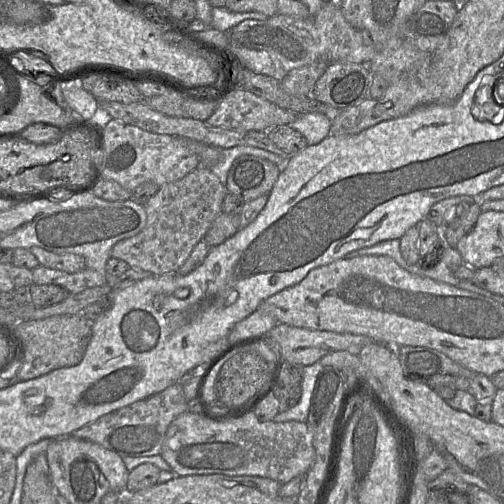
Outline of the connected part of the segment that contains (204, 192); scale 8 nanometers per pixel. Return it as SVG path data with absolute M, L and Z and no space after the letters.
M198 166L182 179L159 187L144 205L147 221L145 228L137 235L117 242L111 256L128 263L131 268L139 268L153 275L177 272L190 256L193 248L204 239L215 219L222 213L227 189L210 168Z

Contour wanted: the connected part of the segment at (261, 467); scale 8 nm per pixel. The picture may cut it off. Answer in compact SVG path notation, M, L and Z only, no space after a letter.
M195 400L169 425L160 455L179 476L223 474L259 476L281 484L304 476L314 461L312 435L306 422L260 421L254 412L223 422L204 417Z

